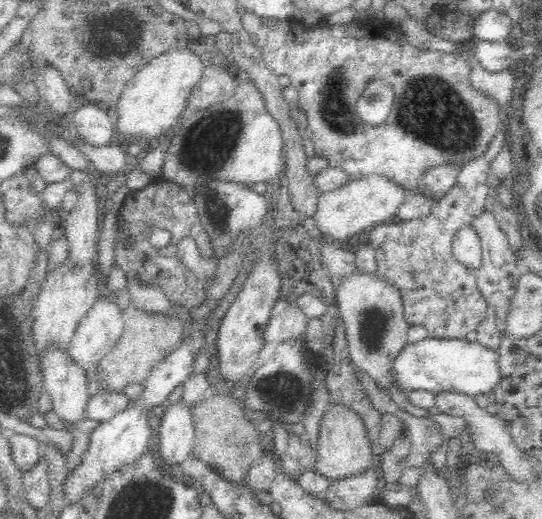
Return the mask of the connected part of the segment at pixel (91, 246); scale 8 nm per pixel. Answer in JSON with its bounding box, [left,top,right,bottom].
[64,170,99,262]

